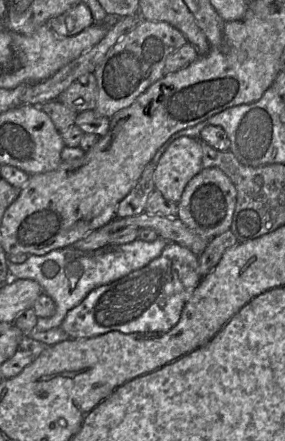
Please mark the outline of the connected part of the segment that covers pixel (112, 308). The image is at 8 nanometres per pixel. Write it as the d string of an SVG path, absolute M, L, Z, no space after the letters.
M168 242L162 253L146 266L90 291L77 306L67 312L60 328L69 335L69 339L95 337L112 331L141 334L168 331L179 321L185 304L201 279L198 255L185 246Z

